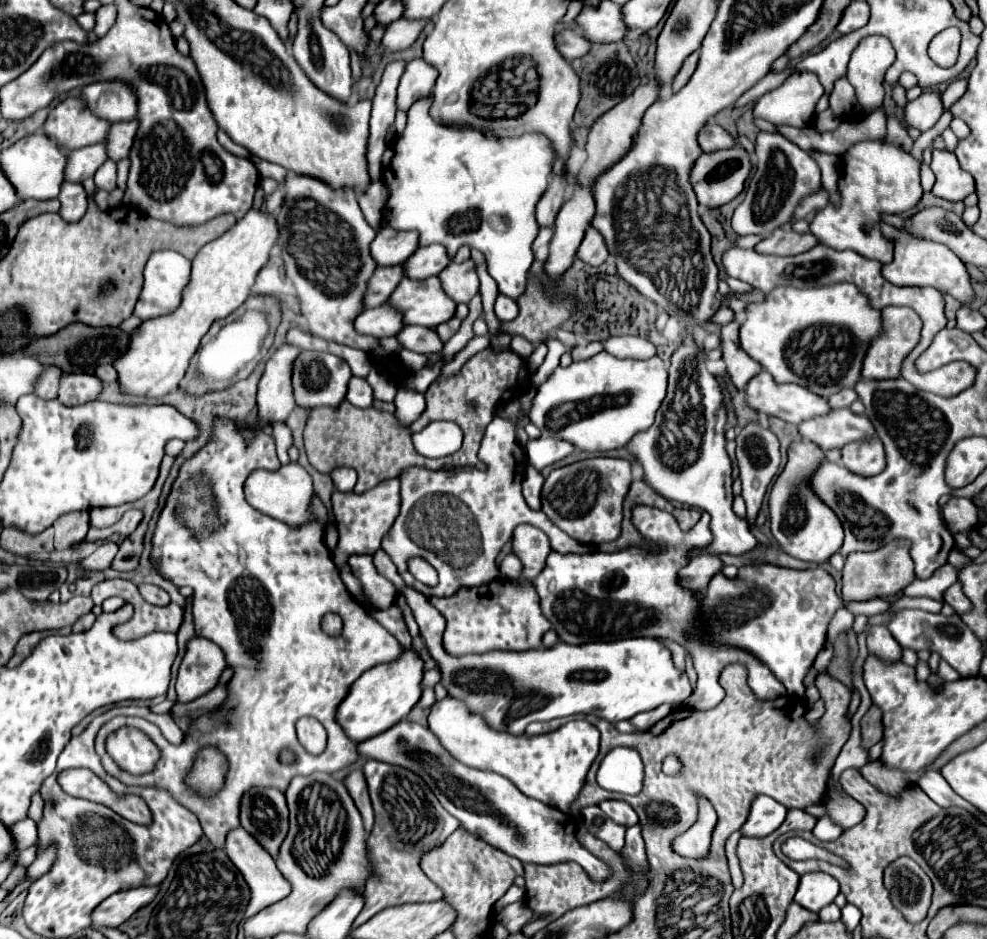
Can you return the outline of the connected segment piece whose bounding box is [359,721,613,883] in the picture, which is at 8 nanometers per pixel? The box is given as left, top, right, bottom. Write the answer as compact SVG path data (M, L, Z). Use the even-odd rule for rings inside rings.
M401 721L385 733L359 743L359 755L393 763L417 773L431 787L441 805L459 819L461 827L495 849L521 859L521 863L555 865L563 861L575 861L595 883L607 881L613 875L611 867L603 859L597 859L575 839L577 825L569 815L547 807L541 801L525 797L509 779L493 771L479 771L459 763L423 725ZM571 825L573 833L567 835L565 829Z

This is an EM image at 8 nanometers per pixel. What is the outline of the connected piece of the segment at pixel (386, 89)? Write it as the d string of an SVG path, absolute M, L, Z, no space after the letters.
M393 61L385 67L383 79L375 91L373 97L373 109L371 109L371 135L369 135L369 173L371 179L379 179L381 175L381 157L385 153L385 135L387 129L395 123L395 99L397 99L397 85L405 71L405 61Z

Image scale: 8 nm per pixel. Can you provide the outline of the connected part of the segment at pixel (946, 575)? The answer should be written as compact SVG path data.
M943 565L941 569L937 569L929 579L917 579L913 581L903 593L907 597L931 597L931 599L937 599L941 601L943 599L943 593L947 587L951 587L955 581L957 581L957 575L959 571L967 567L967 565Z

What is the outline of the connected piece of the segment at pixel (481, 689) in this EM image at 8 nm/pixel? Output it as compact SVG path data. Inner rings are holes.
M405 587L403 595L431 657L443 673L443 687L451 697L465 701L473 713L483 715L497 731L521 735L533 721L551 721L577 713L593 713L605 721L617 723L663 703L683 703L691 693L687 675L673 665L671 651L661 641L647 637L583 645L559 641L551 649L453 657L441 643L445 617L433 609L429 599L419 591Z

